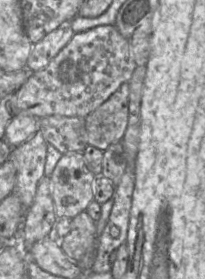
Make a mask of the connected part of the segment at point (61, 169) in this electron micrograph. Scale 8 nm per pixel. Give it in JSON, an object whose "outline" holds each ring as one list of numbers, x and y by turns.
{"outline":[[82,153,63,154,49,176,57,219,72,219,94,201,96,176,87,168]]}

